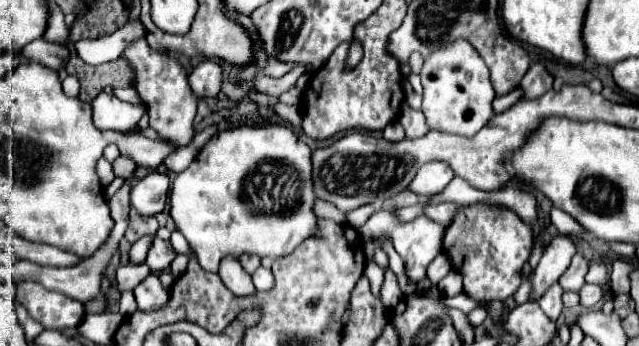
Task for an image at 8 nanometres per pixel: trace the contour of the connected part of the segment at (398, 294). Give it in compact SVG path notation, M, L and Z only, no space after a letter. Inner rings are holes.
M385 269L385 279L383 279L383 287L381 287L381 303L387 309L393 309L401 297L403 297L403 291L397 283L397 275L391 269Z

